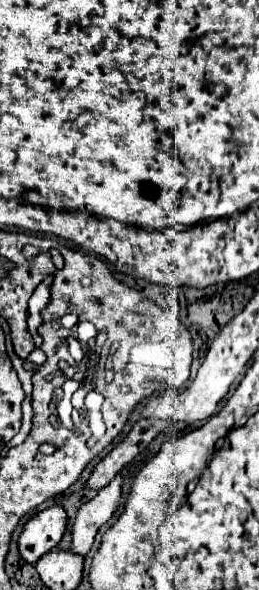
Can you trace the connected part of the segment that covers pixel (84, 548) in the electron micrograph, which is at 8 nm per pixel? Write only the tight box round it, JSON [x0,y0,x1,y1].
[71,475,123,555]

